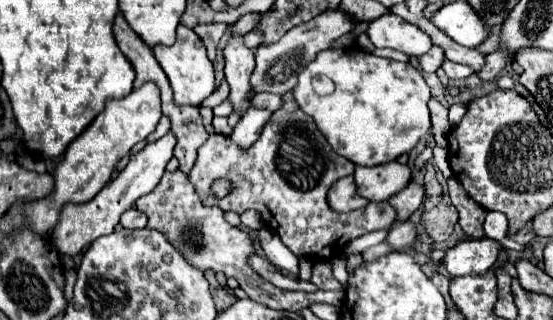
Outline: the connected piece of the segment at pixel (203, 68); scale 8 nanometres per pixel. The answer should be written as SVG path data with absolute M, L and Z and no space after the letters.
M180 24L176 42L172 46L156 44L154 46L154 56L156 56L158 64L162 66L162 70L166 72L168 80L170 80L176 104L200 106L214 92L214 88L216 88L216 84L214 84L214 66L208 60L206 48L204 48L202 40L196 36L194 30L190 30L190 28Z

